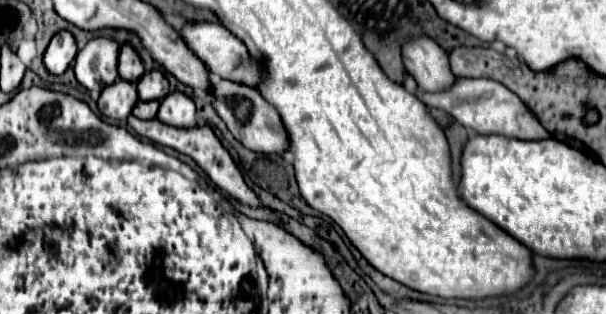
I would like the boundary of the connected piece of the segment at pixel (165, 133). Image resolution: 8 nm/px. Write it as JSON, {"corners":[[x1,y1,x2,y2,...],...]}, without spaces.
{"corners":[[133,115,127,119,127,123,129,123,129,127,133,127,141,137,147,137,147,139,153,141,153,143,159,143,159,145,177,149,177,151,183,153,183,155,189,155,189,157,209,175,209,179,211,179,219,189,223,189,229,197,233,197,237,203,247,205,247,207,251,207,251,209,257,209,257,207,263,205,261,199,247,187,247,183,243,181,237,165,233,163,233,159,231,159,231,155,227,153,227,149,223,149,221,141,215,137,215,133,211,131,211,127,193,127,191,131,177,131,177,129,173,129,173,127,167,127,165,123,159,123,157,119,153,119,153,121,141,121,141,119,135,119]]}

